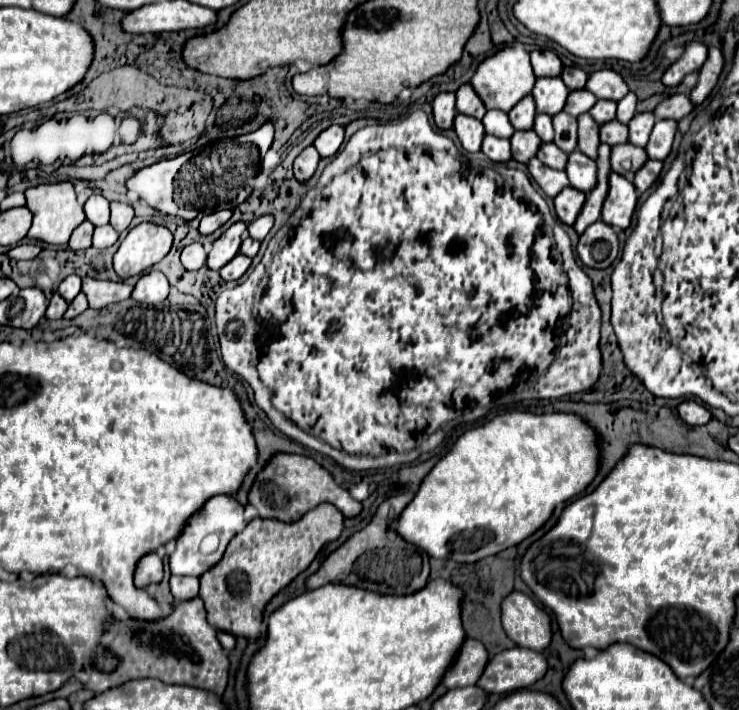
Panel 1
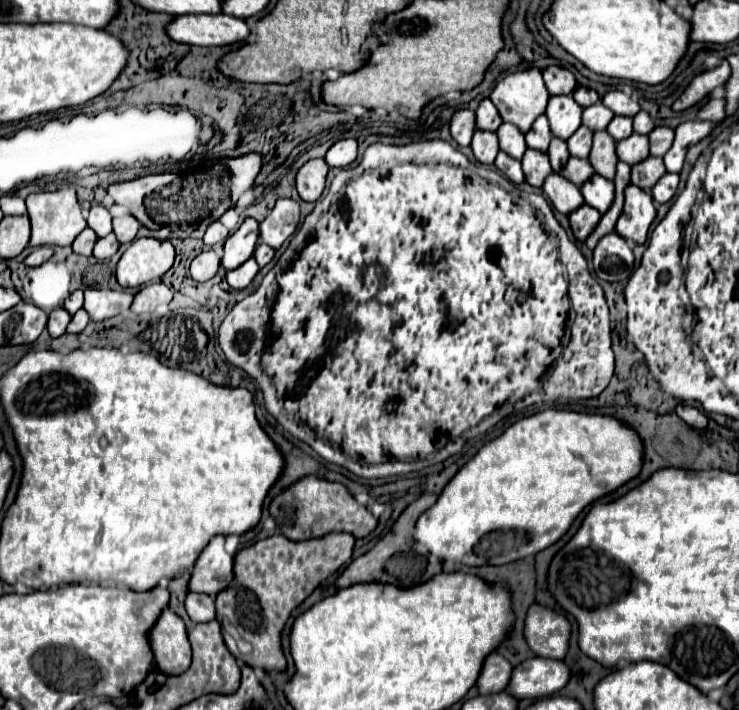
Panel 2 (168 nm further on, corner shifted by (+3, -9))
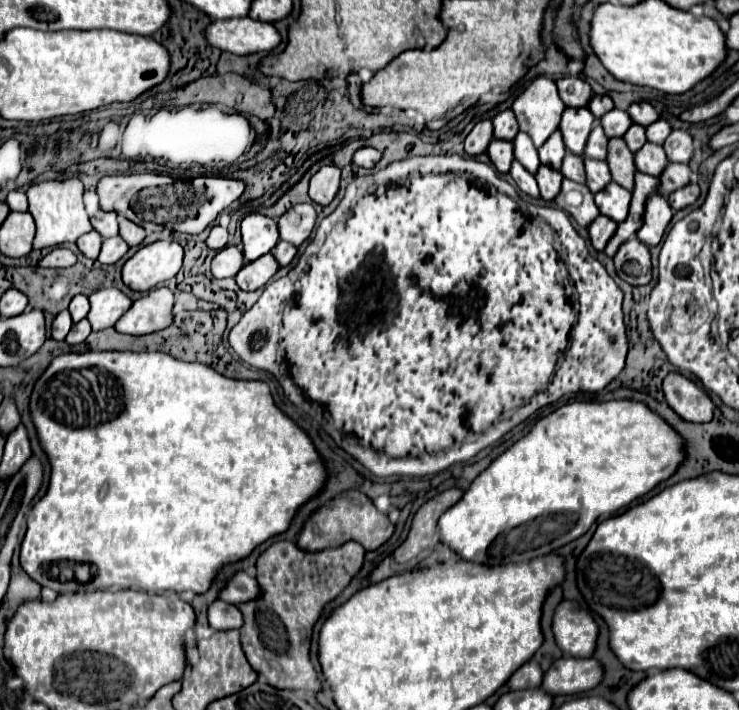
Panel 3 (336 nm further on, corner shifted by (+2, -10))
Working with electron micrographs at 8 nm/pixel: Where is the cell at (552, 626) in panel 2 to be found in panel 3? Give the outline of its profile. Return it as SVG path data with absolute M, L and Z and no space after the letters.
M562 601L554 615L554 635L566 655L592 657L598 641L598 623L584 605Z

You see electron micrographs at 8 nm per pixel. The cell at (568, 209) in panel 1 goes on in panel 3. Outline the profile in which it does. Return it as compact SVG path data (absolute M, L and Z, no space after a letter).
M600 215L592 225L590 225L590 239L592 239L592 245L596 251L604 251L604 247L608 245L608 241L612 239L612 235L616 233L616 227L618 223L614 223L612 219Z

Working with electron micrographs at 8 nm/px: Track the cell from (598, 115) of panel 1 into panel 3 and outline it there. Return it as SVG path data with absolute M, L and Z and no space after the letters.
M636 123L630 127L630 131L624 135L624 141L628 143L630 151L638 151L644 143L646 143L646 129L644 127L638 127Z

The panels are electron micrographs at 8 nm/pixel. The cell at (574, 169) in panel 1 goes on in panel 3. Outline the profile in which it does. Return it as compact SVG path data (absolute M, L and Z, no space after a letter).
M610 183L610 187L606 187L606 191L596 193L594 199L596 199L596 205L602 215L622 223L628 215L632 193L626 191L624 187L620 187L618 183Z

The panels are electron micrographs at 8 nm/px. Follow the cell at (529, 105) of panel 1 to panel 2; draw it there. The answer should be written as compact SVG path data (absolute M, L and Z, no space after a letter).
M541 114L535 118L531 128L525 132L525 142L529 148L545 152L545 146L549 146L549 138L551 138L551 130L549 130L547 118Z

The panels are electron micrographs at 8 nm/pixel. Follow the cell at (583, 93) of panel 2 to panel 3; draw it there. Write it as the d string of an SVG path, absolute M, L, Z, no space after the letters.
M594 95L594 99L590 101L590 107L588 109L592 111L592 115L596 119L600 119L604 113L608 113L608 111L614 109L614 101L608 95Z

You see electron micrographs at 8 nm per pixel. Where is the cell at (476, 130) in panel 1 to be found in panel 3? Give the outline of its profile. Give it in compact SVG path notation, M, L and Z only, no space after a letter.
M494 139L494 143L490 143L488 147L488 155L500 173L510 173L510 165L514 161L514 147L510 141Z

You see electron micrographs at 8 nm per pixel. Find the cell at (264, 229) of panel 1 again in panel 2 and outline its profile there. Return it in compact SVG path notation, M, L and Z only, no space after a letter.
M277 200L271 214L259 224L259 242L279 248L299 224L299 204L295 200Z

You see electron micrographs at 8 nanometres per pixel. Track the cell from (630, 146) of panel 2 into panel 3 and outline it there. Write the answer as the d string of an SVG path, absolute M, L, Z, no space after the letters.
M646 143L646 147L636 151L636 167L642 173L658 177L658 175L662 175L666 165L668 165L666 151L654 143Z

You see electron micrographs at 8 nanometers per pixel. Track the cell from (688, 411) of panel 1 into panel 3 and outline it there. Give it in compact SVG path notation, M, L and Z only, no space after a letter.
M680 373L666 375L664 395L668 405L686 421L710 423L714 417L714 403L708 391Z

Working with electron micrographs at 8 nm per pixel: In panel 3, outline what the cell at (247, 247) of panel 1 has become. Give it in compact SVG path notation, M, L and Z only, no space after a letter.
M280 241L278 247L272 253L276 255L276 259L278 259L280 265L290 265L292 259L296 257L296 253L298 253L298 247L292 245L292 243L288 243L288 241Z

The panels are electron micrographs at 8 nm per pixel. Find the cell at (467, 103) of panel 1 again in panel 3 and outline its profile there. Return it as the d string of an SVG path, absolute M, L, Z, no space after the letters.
M508 109L508 111L502 111L498 113L494 119L494 137L496 139L504 139L504 141L514 141L514 137L518 135L520 127L518 127L518 121L514 117L514 113Z

